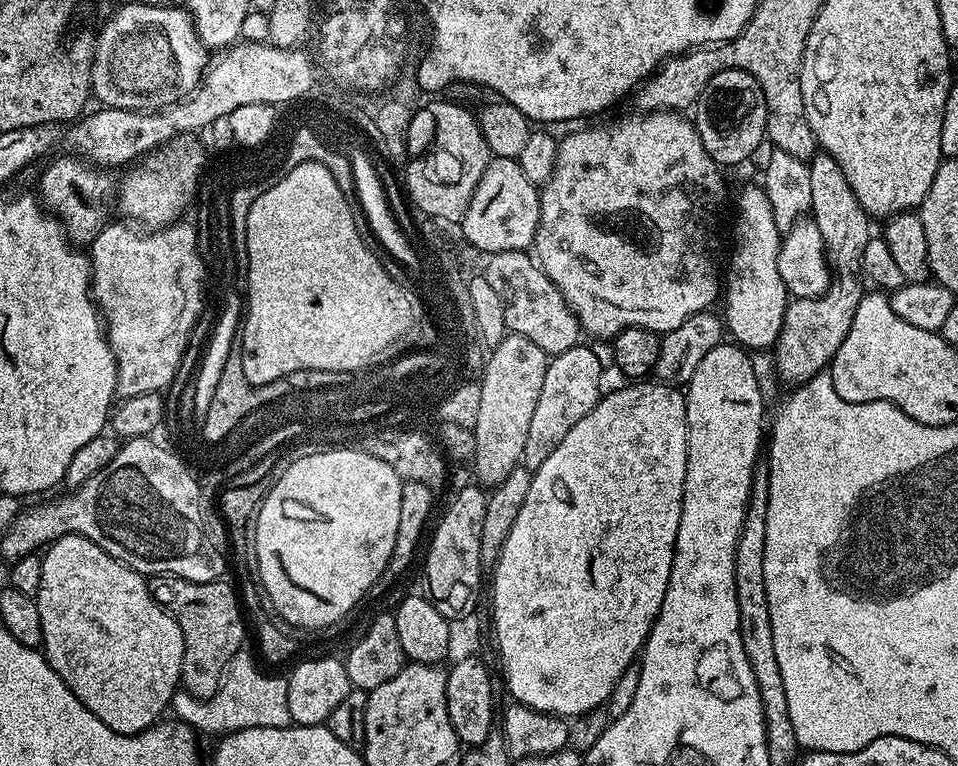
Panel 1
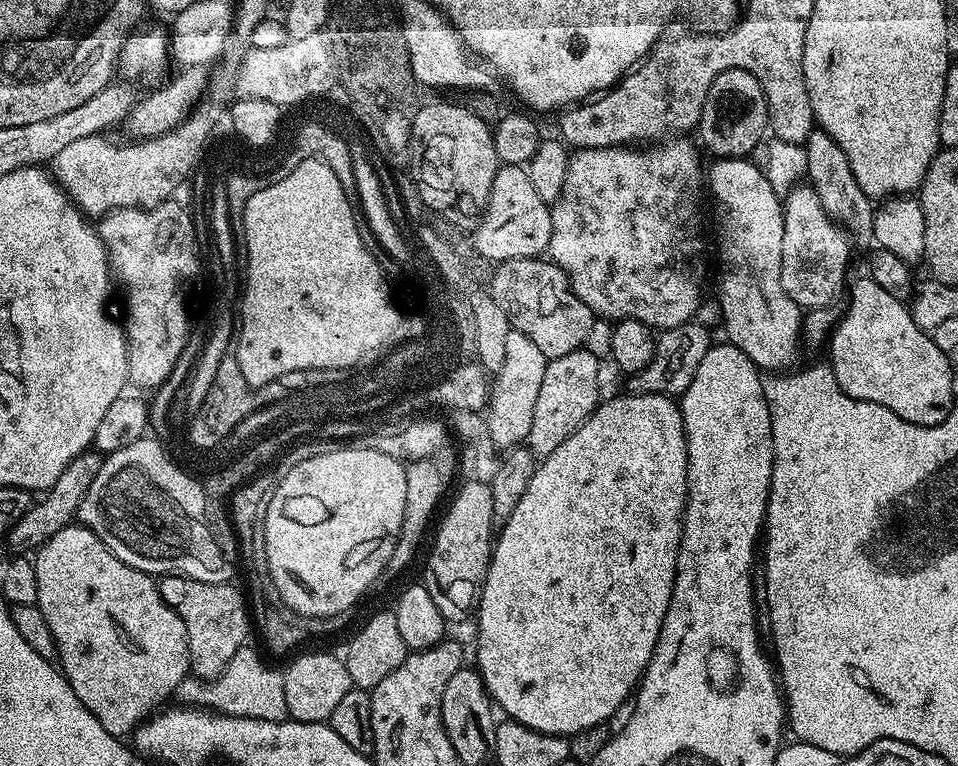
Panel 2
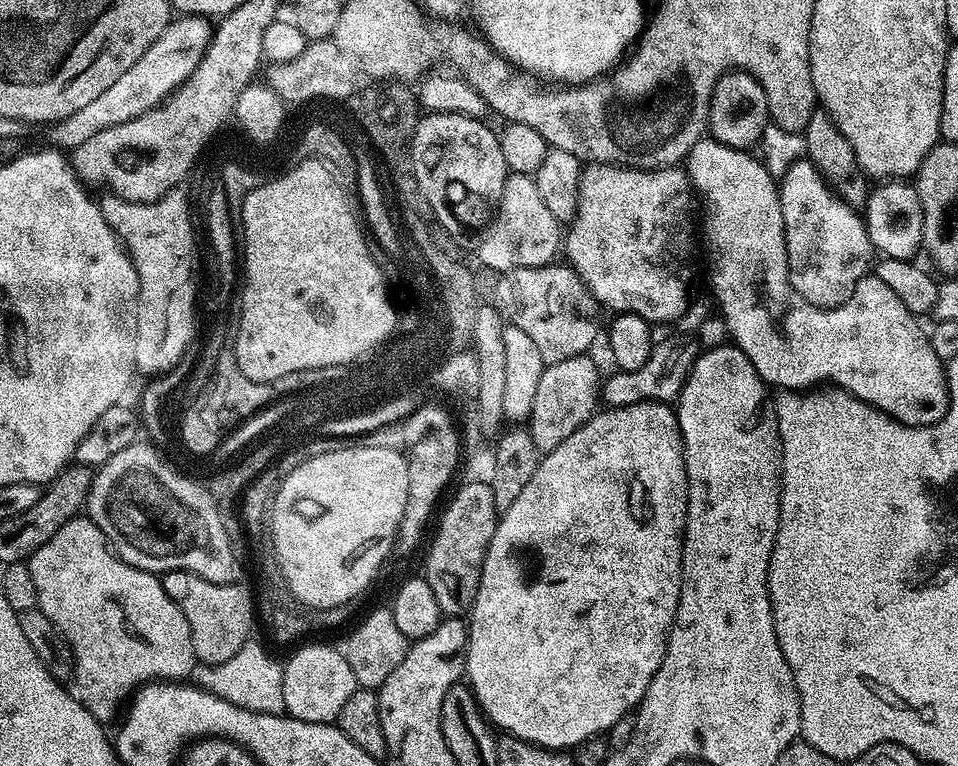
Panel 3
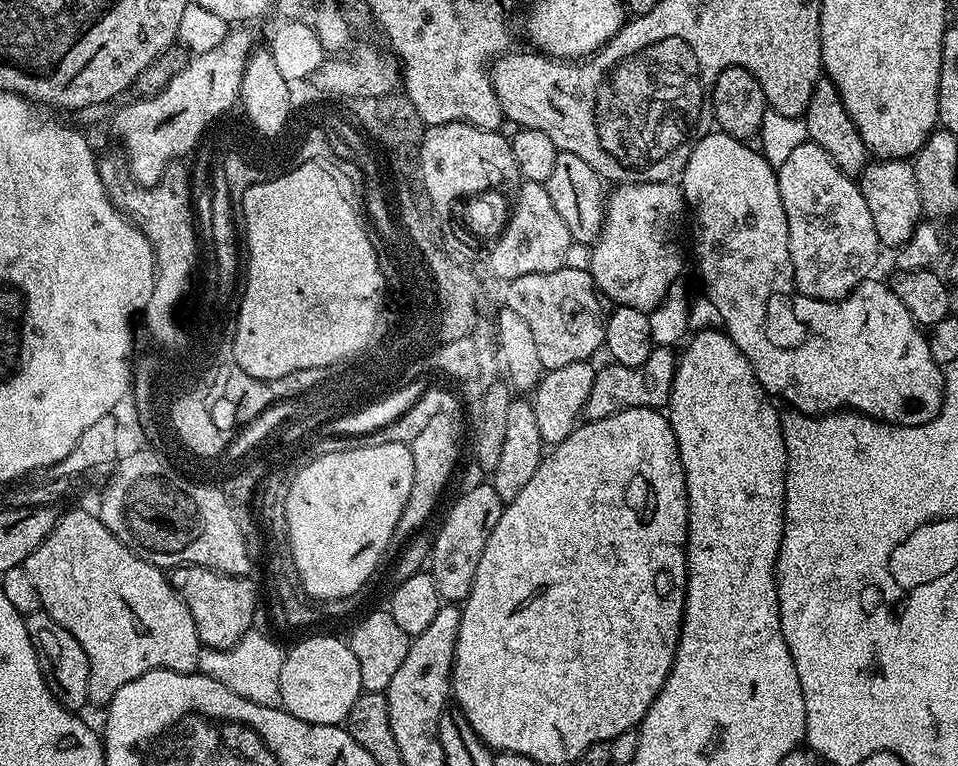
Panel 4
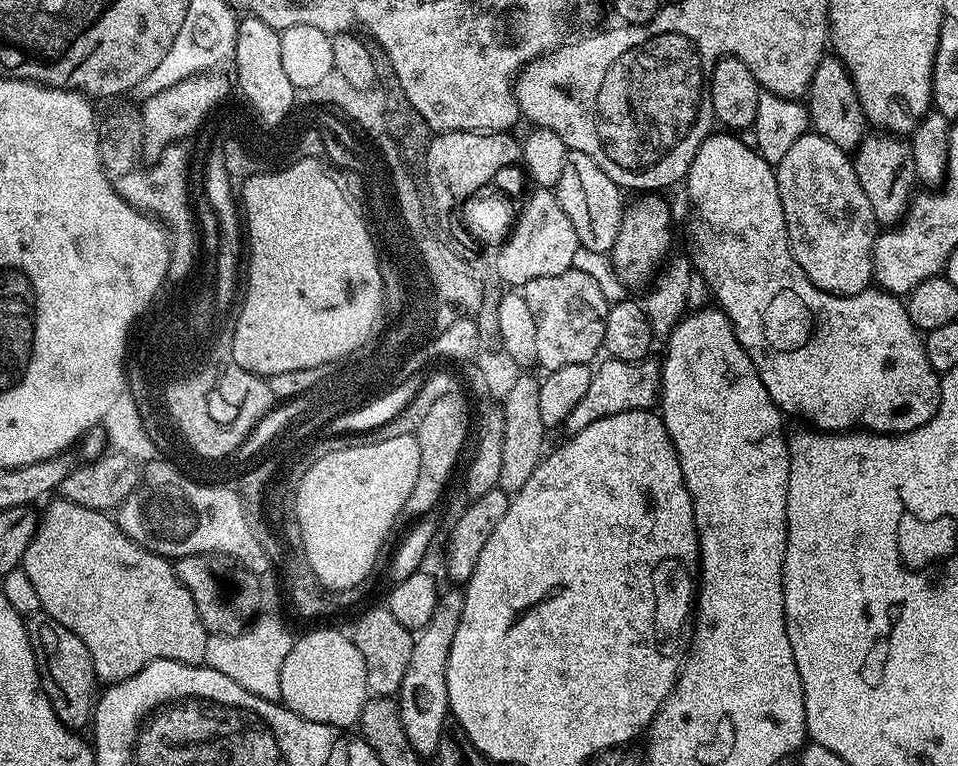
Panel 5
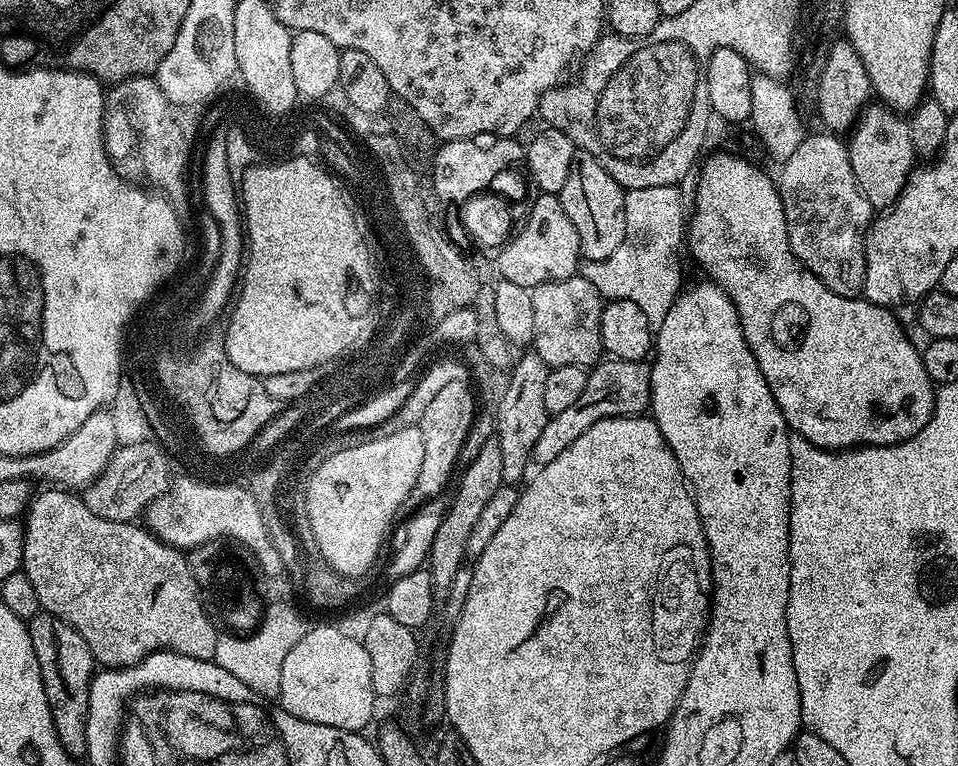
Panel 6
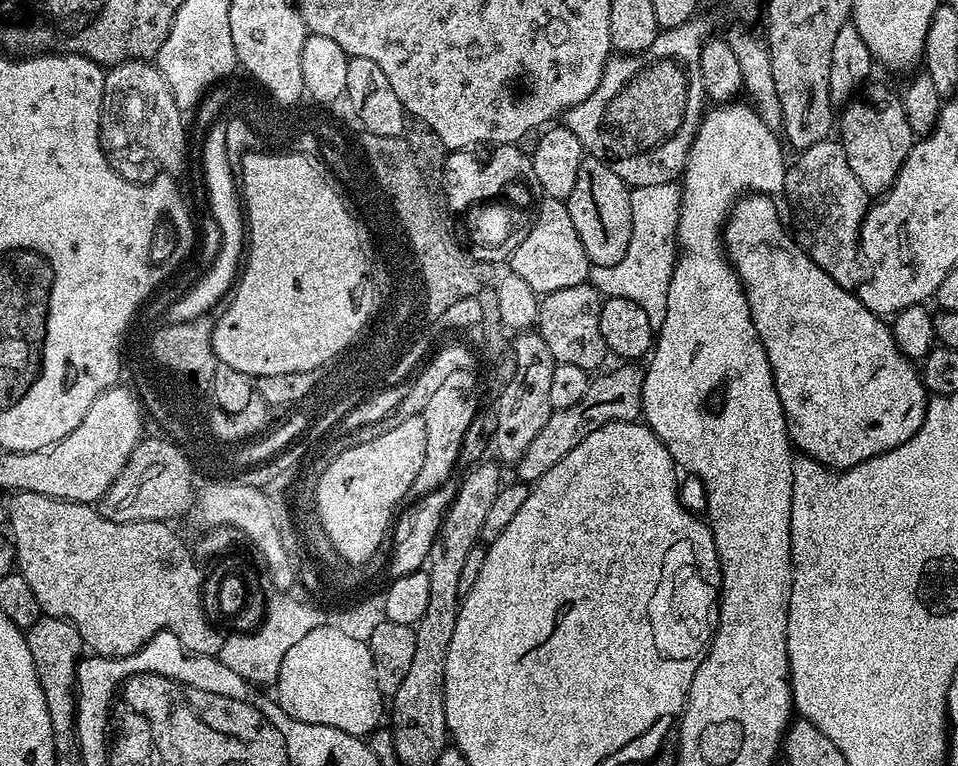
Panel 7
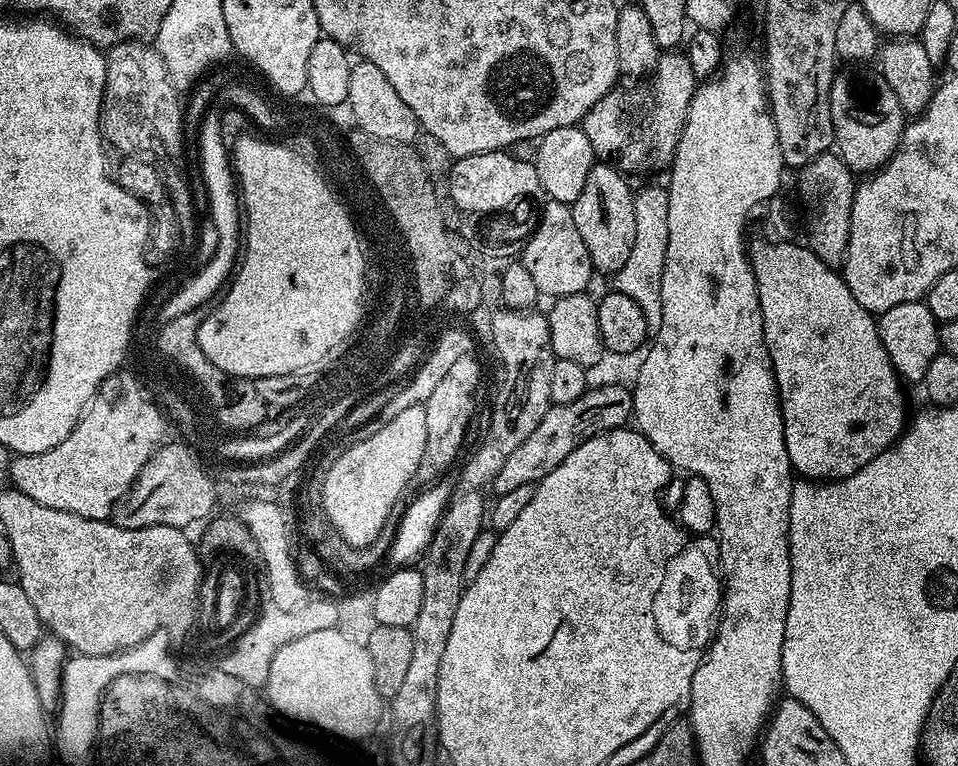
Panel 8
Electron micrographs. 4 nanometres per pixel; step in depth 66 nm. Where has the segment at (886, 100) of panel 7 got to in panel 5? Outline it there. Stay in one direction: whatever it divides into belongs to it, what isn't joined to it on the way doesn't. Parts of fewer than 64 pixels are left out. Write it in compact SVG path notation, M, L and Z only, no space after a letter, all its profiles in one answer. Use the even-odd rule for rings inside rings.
M876 130L872 136L865 135L864 140L857 146L853 168L857 172L857 182L874 210L877 225L895 226L904 218L908 205L912 203L914 189L917 187L916 171L914 170L914 154L911 143L896 134L884 130Z

